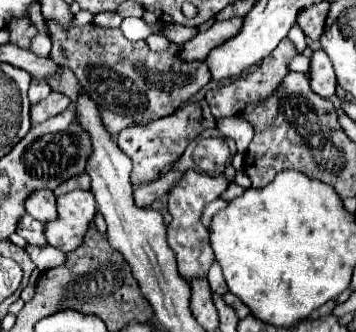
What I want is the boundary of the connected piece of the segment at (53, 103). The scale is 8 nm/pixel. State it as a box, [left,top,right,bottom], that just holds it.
[31,90,71,124]

